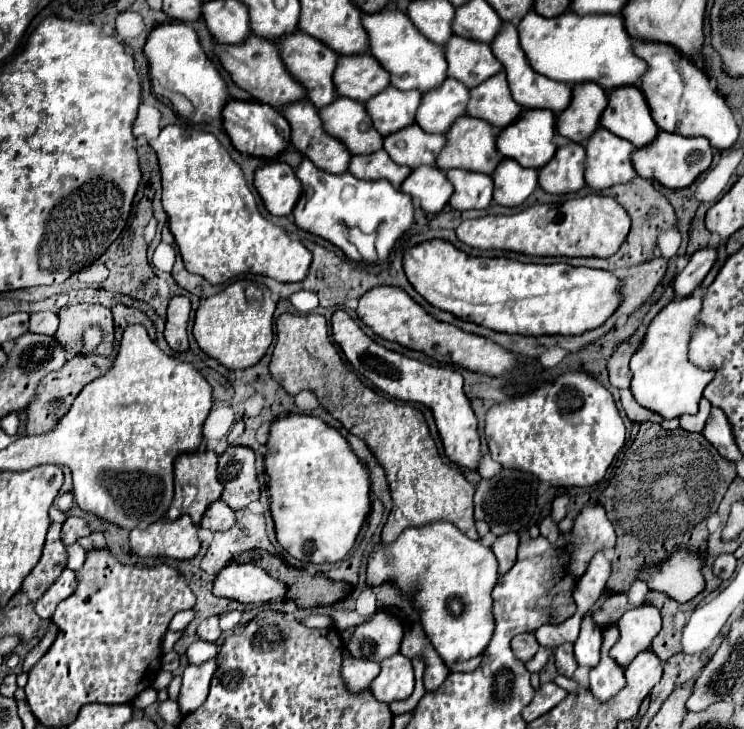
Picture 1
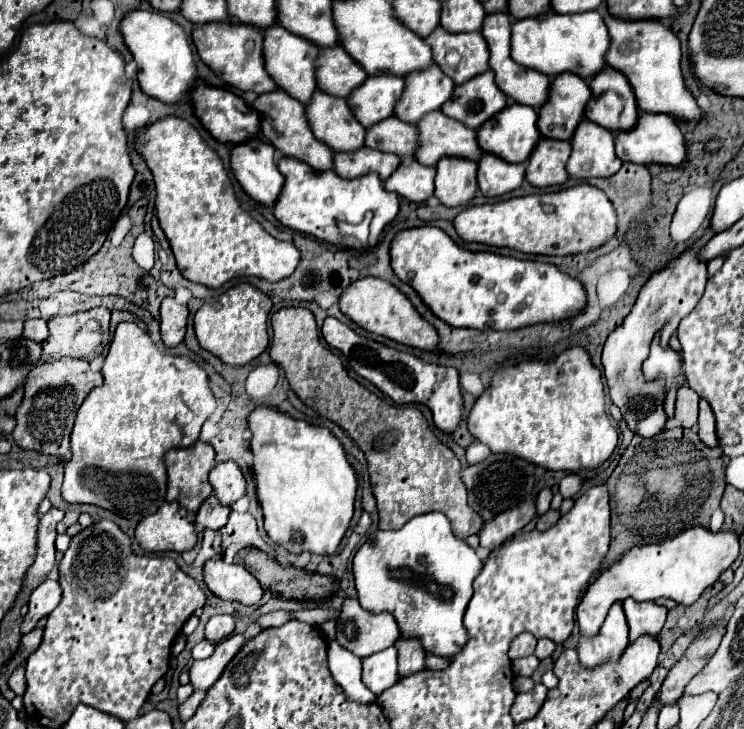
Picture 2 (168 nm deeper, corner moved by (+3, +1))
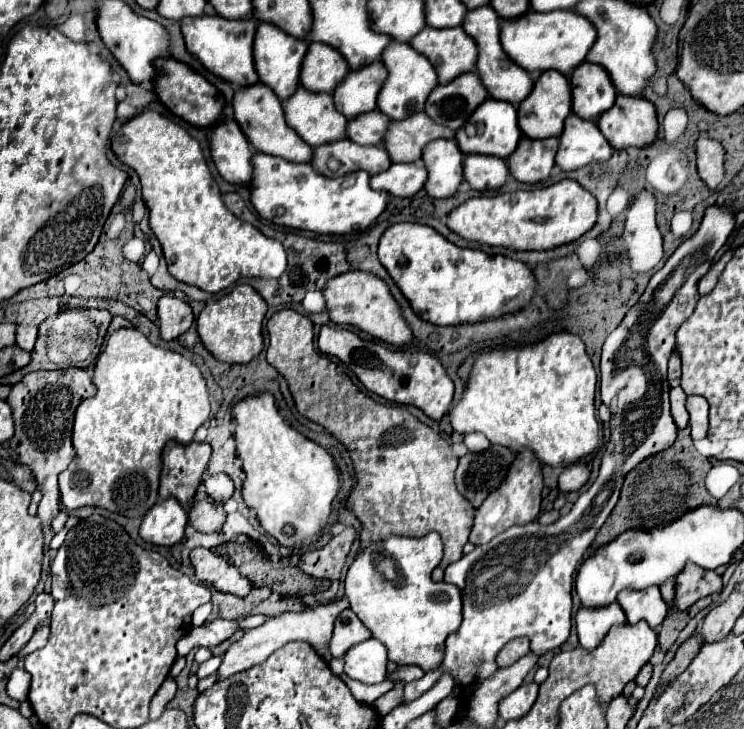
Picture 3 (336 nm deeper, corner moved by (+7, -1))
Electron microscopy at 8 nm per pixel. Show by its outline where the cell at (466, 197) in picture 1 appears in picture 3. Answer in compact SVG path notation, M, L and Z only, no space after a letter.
M434 140L424 148L424 164L428 168L428 196L450 198L464 180L464 152L454 140Z

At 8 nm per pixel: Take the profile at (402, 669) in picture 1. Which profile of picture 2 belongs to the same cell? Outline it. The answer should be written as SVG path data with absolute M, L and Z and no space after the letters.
M394 646L362 660L362 682L376 696L398 680L398 650Z

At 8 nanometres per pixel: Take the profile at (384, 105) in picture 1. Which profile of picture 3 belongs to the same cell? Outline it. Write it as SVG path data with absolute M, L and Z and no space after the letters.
M382 62L370 64L362 70L348 72L340 88L334 90L332 98L336 110L340 110L348 120L376 110L376 98L388 78L388 70Z

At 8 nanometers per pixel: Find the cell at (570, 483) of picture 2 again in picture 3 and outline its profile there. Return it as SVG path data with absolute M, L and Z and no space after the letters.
M572 464L568 468L564 468L564 472L560 474L558 478L558 490L562 494L568 494L568 492L576 492L580 490L590 478L590 470L584 466L584 464Z

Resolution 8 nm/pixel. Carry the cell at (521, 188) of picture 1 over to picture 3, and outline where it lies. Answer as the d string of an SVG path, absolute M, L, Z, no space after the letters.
M466 156L464 160L464 180L474 190L498 190L508 176L508 164L498 156Z

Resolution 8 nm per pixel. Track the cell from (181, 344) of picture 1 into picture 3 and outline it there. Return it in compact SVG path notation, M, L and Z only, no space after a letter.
M162 296L158 300L158 326L164 340L174 340L184 334L194 322L192 308L188 302L178 300L176 296Z

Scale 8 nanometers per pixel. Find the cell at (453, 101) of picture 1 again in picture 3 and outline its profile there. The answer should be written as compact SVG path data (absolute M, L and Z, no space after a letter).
M392 42L382 56L384 66L388 68L388 80L384 82L384 88L378 96L378 110L390 116L392 120L404 120L412 114L418 114L424 110L424 104L430 96L430 92L438 86L438 74L430 60L422 54L418 54L410 44L404 42Z

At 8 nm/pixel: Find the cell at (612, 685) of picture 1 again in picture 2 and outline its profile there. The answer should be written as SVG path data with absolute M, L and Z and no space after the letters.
M622 602L612 604L600 632L592 638L580 636L578 656L586 668L600 666L608 660L618 660L628 646L628 622L622 610Z

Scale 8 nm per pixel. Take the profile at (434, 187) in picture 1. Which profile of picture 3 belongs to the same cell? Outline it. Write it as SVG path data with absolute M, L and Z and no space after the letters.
M422 162L416 164L392 164L386 172L370 178L374 190L384 190L398 198L412 198L418 194L428 178L428 170Z

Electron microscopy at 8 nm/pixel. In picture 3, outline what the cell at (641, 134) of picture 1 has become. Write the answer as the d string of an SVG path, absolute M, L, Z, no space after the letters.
M592 62L580 64L572 78L572 112L584 120L598 120L616 102L616 88L604 68Z

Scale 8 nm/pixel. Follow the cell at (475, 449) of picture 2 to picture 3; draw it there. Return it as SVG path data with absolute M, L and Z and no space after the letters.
M468 434L468 436L464 436L464 444L466 444L466 448L470 452L482 452L484 448L490 446L486 436L482 436L482 434Z

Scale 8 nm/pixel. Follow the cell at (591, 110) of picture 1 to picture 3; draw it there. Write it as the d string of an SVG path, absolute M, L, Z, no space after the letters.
M542 72L542 76L534 82L534 90L532 96L528 96L528 100L524 100L524 104L520 104L520 128L528 138L552 138L552 136L560 136L564 130L564 120L570 116L572 112L572 92L570 92L570 82L568 78L564 78L564 74L560 72Z

